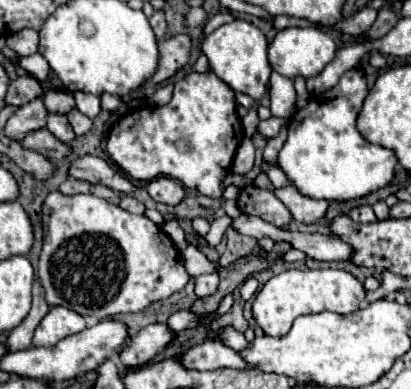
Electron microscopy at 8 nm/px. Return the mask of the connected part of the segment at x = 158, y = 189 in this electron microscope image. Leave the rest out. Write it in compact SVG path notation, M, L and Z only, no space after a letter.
M170 177L154 179L146 185L146 189L154 201L160 201L166 205L178 205L184 199L184 187Z

